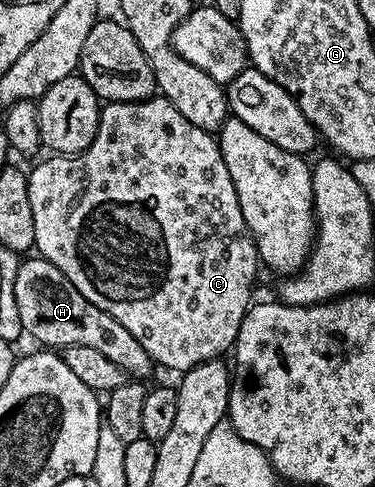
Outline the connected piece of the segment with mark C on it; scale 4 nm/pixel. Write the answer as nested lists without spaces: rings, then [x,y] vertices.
[[[161,97],[141,99],[138,103],[107,102],[100,113],[98,132],[92,145],[80,155],[69,157],[50,157],[43,163],[38,163],[28,171],[28,199],[32,201],[32,221],[36,225],[34,247],[41,258],[47,259],[92,305],[104,309],[148,353],[148,357],[155,364],[167,367],[170,371],[185,373],[191,371],[209,359],[216,359],[233,348],[238,340],[240,325],[244,321],[246,312],[252,306],[250,294],[254,291],[254,278],[258,275],[260,260],[258,246],[254,243],[252,233],[244,221],[244,213],[240,209],[240,201],[236,197],[236,189],[232,185],[232,177],[228,173],[228,165],[224,165],[224,157],[218,148],[218,140],[213,134],[188,121],[188,117],[180,117],[180,113],[168,100]]]

